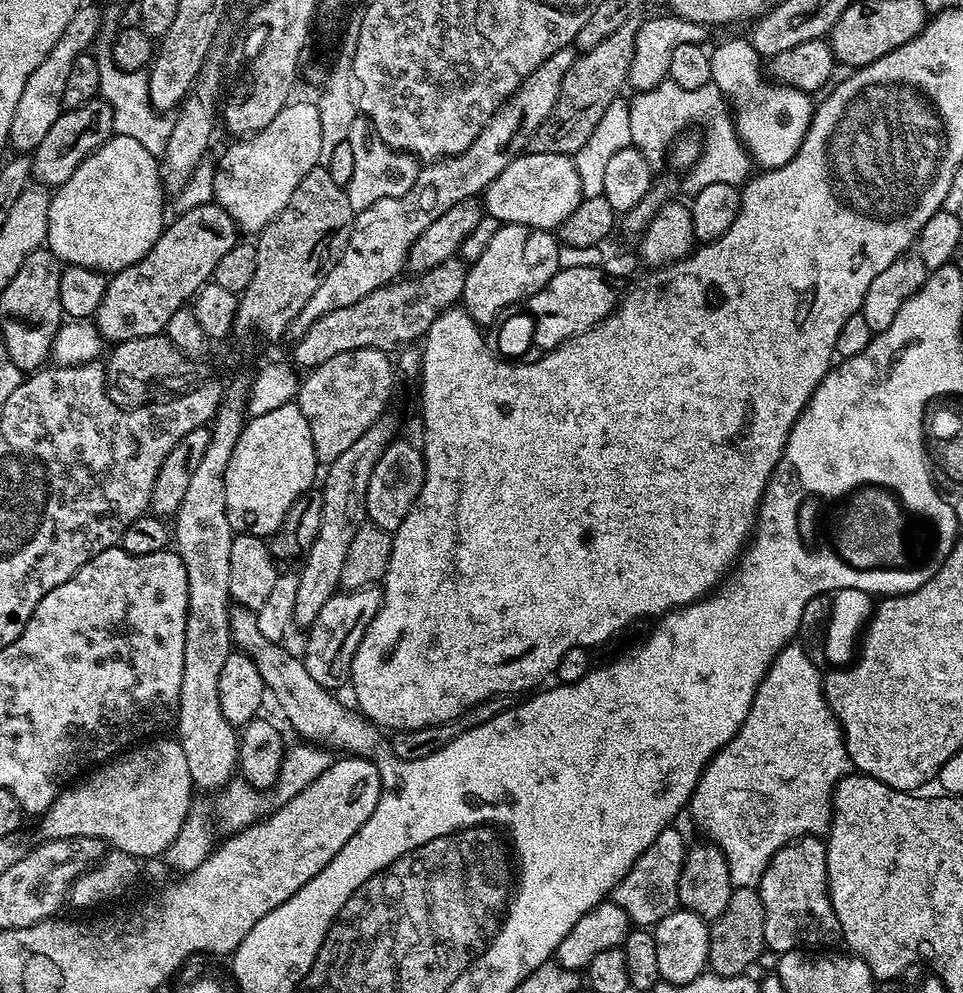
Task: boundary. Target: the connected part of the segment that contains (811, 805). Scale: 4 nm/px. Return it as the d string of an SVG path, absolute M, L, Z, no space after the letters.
M799 642L787 644L776 655L774 662L768 668L768 672L762 678L762 682L756 687L754 702L750 706L750 714L746 714L746 722L742 722L738 734L734 734L734 738L730 738L730 742L726 742L726 746L722 746L722 750L716 752L712 760L704 767L700 781L696 783L696 789L690 801L690 813L692 812L693 818L696 819L697 826L702 831L708 832L707 839L719 848L720 854L724 858L724 864L728 868L733 888L756 888L770 862L770 858L774 858L774 854L778 854L778 850L782 850L782 846L786 846L795 840L801 840L804 836L823 837L828 831L828 825L832 822L832 791L836 789L836 783L843 776L849 775L850 761L844 745L844 732L840 729L836 715L830 710L830 706L824 697L824 681L820 671L821 669L817 664L810 662L806 650Z

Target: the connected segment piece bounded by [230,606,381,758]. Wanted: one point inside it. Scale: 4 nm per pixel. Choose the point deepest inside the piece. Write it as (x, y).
(312, 712)

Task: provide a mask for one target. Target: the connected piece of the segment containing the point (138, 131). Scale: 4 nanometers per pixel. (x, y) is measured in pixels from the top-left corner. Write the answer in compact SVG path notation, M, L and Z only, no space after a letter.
M104 46L101 52L97 51L95 58L100 67L100 96L112 107L114 114L113 133L117 136L138 138L138 142L142 142L146 150L157 154L164 153L172 134L174 120L171 115L161 114L150 102L147 75L144 72L121 70L112 60L112 50L108 46Z

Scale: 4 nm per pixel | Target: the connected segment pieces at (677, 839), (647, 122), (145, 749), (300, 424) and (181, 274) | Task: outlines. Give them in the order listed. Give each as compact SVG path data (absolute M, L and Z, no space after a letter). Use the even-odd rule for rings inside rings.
M670 826L650 842L650 846L630 866L630 870L618 882L612 891L611 903L617 904L626 912L629 921L636 926L654 926L666 914L677 911L680 899L678 898L678 878L682 874L686 843L684 836Z
M673 80L662 81L654 90L636 92L630 100L630 138L632 147L641 152L649 164L664 164L677 136L687 133L691 124L704 120L719 104L722 97L718 86L707 84L698 90L682 90Z
M168 738L141 743L125 751L119 758L89 771L71 786L57 791L54 802L39 817L39 839L45 841L93 836L107 842L115 851L147 858L154 852L151 840L164 846L178 838L178 830L182 830L189 812L194 808L194 785L180 741L175 738L164 739ZM163 824L169 828L169 832L160 828Z
M299 403L251 417L234 446L234 454L230 454L230 466L226 466L226 518L230 518L233 533L273 536L290 506L313 487L316 471L314 442Z
M213 202L186 208L179 214L181 216L165 227L158 242L154 242L152 249L141 260L126 266L121 272L111 273L106 295L102 297L102 306L98 306L94 317L95 326L105 341L118 345L123 340L161 335L177 310L185 307L196 293L212 280L222 254L226 254L226 250L230 250L238 242L238 229L234 218L230 218L230 214L220 204Z

